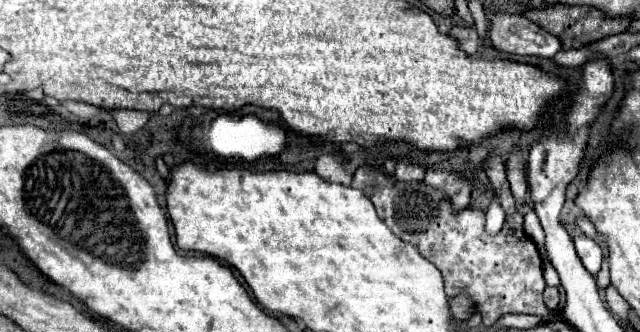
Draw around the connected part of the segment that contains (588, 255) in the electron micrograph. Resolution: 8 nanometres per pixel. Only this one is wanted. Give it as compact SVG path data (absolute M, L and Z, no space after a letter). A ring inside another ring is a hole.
M584 234L574 236L572 240L574 240L576 252L578 252L578 256L580 256L584 268L586 268L590 274L596 276L598 270L600 270L600 266L602 266L602 250L600 250L600 246L598 246L594 240L590 240L588 236L584 236Z

